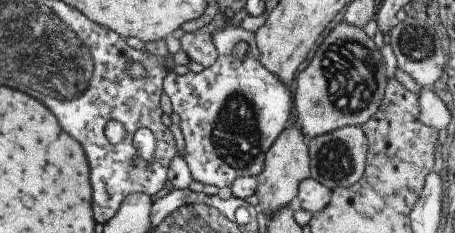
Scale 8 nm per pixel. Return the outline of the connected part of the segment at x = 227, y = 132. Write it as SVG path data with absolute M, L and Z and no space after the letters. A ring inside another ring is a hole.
M226 22L226 25L214 31L209 39L216 49L216 60L211 66L199 73L188 72L184 75L169 71L164 76L162 85L163 92L170 99L172 111L179 117L179 128L184 140L182 158L190 171L191 179L220 189L220 187L230 187L236 177L252 177L262 171L264 153L274 143L276 137L286 127L284 123L294 113L288 89L258 63L258 49L253 33L242 27L232 27L230 22ZM236 43L246 43L248 47L246 59L236 59L232 55Z

